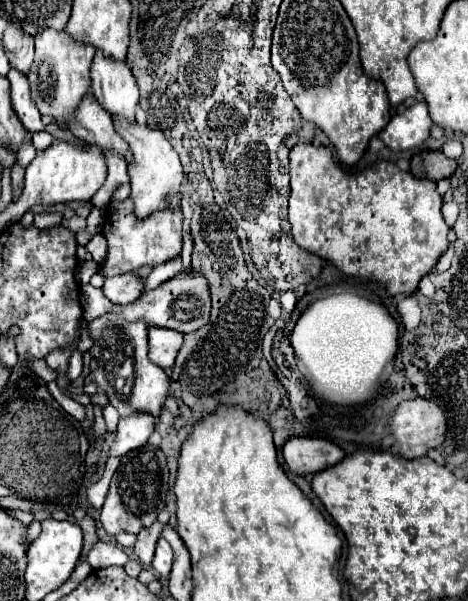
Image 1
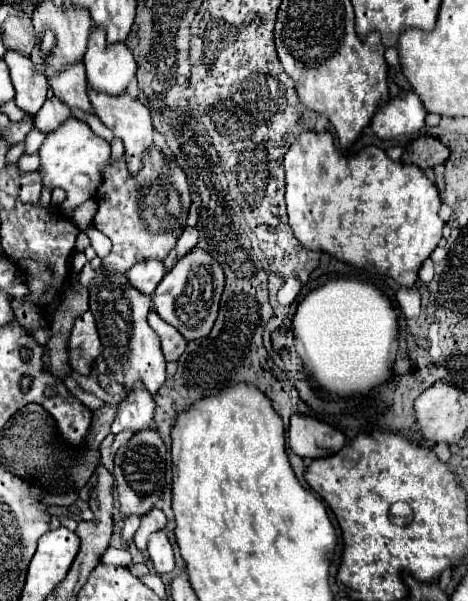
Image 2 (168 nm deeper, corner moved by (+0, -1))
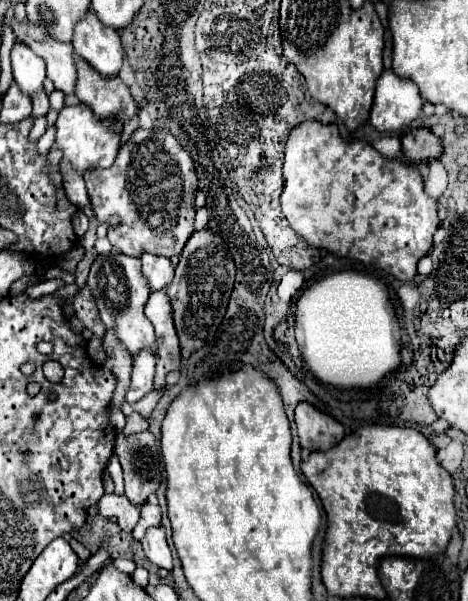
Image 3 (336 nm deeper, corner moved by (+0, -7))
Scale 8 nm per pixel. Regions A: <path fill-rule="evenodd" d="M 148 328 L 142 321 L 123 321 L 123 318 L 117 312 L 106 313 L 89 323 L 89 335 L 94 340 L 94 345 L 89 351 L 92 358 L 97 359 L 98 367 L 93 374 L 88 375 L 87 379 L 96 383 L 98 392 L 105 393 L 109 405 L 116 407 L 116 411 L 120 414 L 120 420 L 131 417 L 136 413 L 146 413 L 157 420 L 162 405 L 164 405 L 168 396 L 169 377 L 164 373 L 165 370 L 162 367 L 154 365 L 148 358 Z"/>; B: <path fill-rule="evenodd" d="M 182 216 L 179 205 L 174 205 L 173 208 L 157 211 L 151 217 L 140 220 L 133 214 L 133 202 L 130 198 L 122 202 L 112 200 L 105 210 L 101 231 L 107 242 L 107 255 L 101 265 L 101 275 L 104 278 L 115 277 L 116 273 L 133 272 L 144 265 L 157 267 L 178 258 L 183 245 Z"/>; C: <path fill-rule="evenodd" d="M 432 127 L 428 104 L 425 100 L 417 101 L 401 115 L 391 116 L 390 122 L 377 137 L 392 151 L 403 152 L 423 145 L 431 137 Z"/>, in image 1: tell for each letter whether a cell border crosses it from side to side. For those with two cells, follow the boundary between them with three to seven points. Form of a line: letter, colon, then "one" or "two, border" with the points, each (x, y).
A: one
B: one
C: one

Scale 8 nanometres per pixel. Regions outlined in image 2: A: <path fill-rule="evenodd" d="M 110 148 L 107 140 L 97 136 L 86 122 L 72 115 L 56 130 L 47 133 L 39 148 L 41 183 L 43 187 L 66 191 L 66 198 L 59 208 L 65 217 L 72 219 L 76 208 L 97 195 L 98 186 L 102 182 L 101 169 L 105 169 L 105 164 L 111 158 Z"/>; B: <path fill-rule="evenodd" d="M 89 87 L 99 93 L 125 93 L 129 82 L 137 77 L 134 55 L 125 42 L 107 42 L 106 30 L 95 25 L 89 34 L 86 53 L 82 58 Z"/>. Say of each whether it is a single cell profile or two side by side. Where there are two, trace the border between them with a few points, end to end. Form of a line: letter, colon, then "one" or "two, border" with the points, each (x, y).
A: one
B: one

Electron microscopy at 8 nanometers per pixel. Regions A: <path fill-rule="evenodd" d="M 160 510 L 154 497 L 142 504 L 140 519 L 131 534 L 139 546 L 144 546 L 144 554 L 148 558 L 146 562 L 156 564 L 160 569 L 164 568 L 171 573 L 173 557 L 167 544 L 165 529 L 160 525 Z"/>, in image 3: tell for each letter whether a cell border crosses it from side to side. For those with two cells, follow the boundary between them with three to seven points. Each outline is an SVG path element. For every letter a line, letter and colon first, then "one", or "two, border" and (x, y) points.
A: two, border (160, 526), (152, 526), (141, 537), (140, 542)

